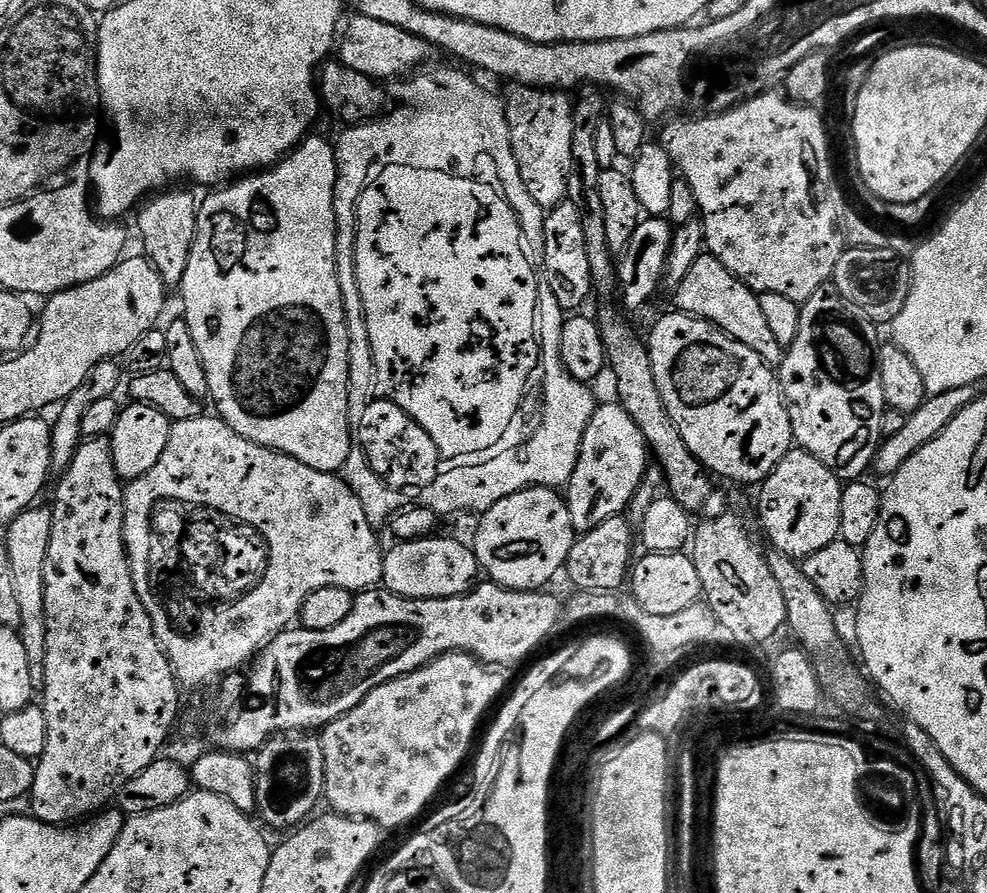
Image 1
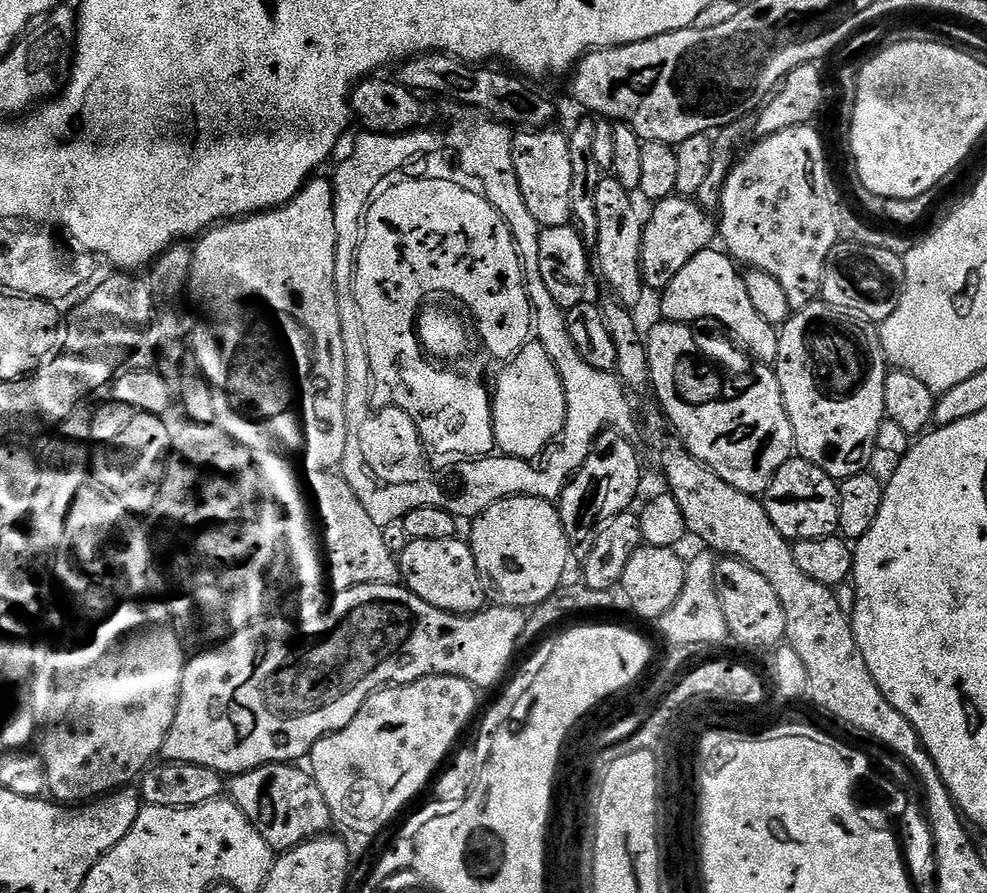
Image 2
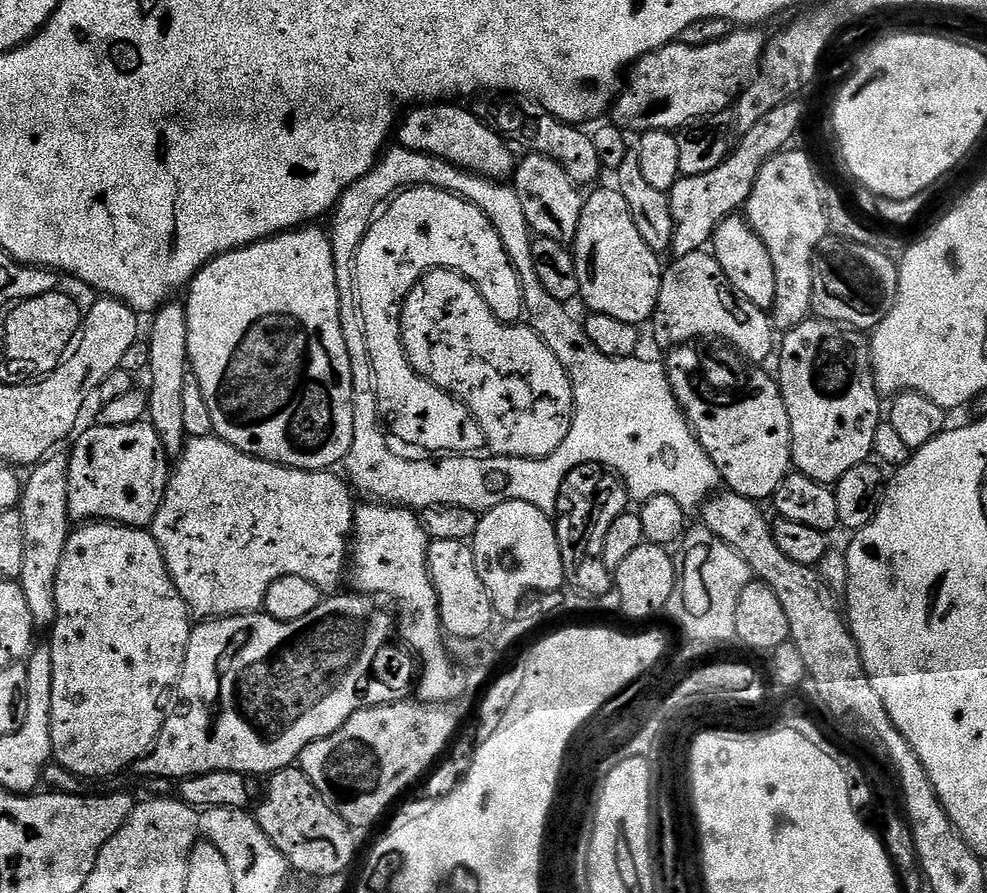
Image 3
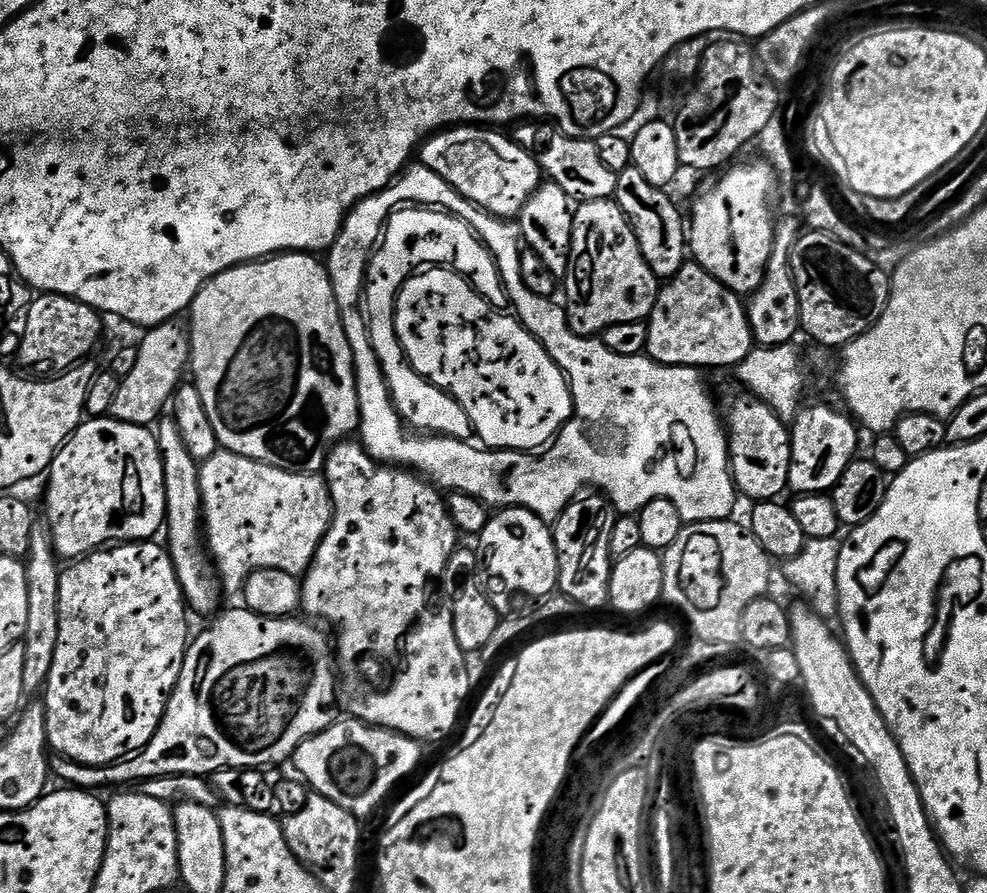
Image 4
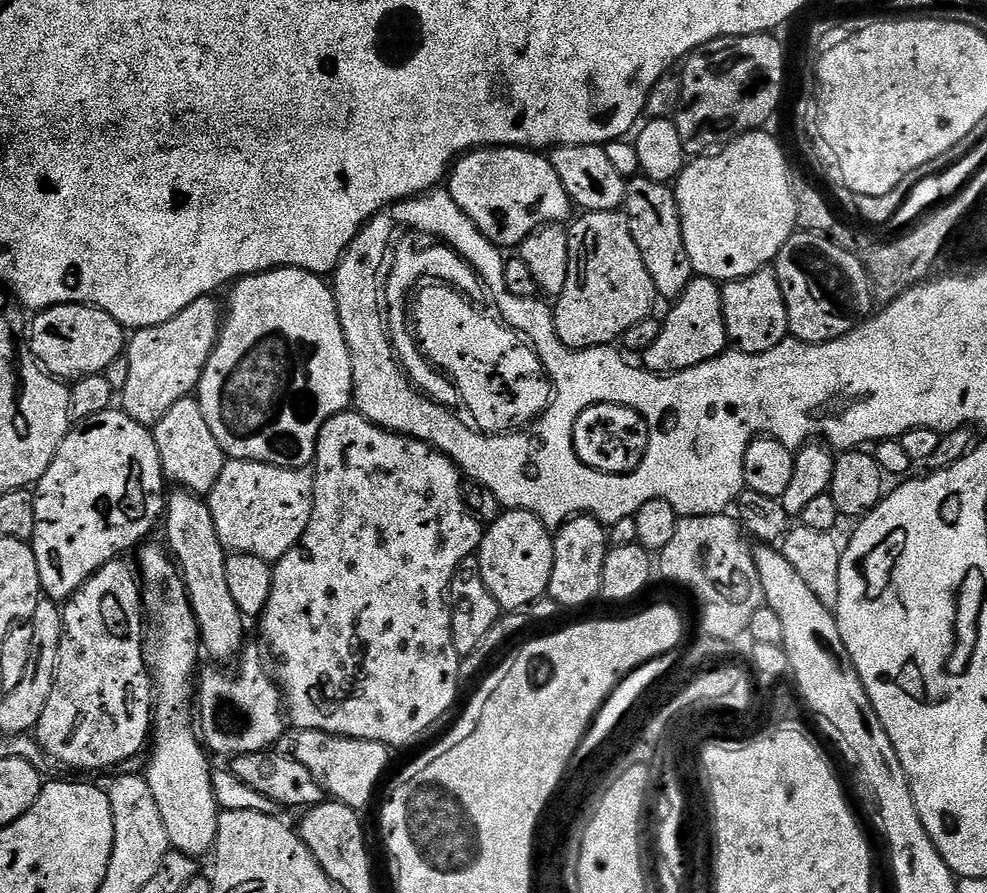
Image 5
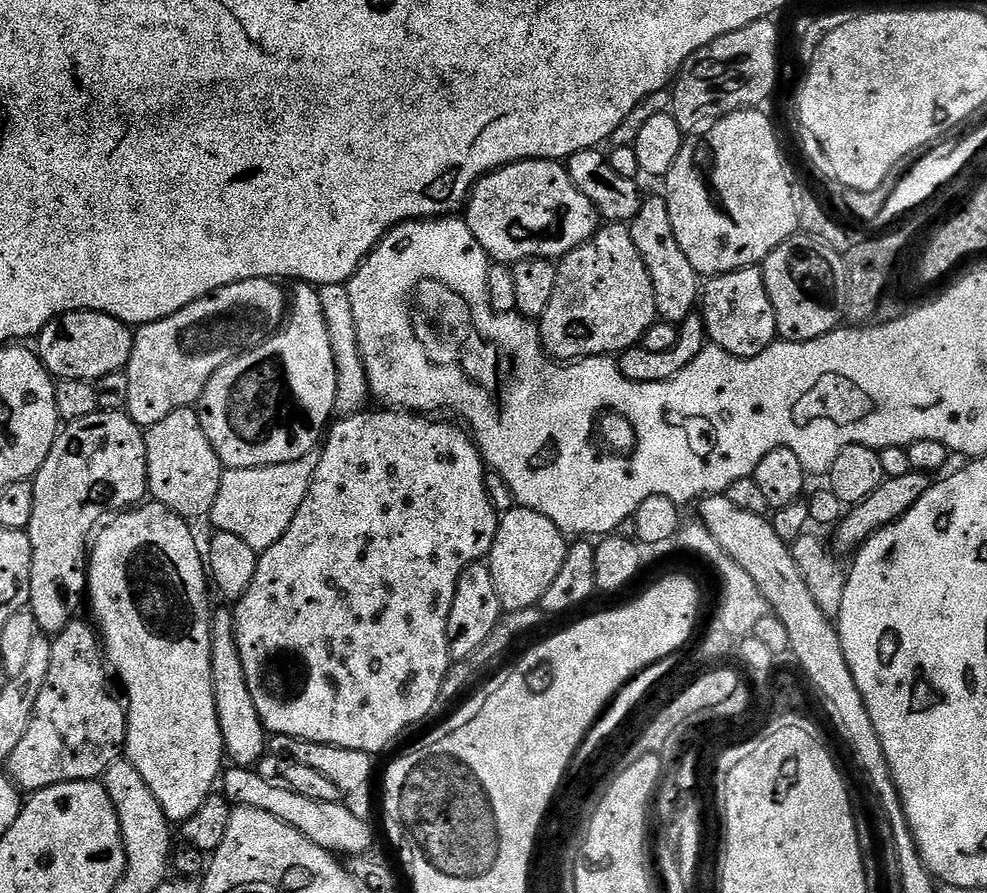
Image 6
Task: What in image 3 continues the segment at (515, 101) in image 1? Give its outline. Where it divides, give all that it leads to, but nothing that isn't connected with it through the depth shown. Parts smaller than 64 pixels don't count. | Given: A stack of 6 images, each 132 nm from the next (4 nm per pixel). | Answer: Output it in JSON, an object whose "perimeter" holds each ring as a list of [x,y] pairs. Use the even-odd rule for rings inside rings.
{"perimeter":[[[534,152],[525,157],[514,169],[514,187],[522,202],[522,211],[526,213],[526,222],[537,237],[545,236],[559,244],[571,245],[578,234],[578,222],[584,209],[585,197],[580,196],[581,189],[572,181],[570,174],[566,174],[566,170],[562,170],[562,166],[558,166],[558,162],[554,162],[548,156]]]}

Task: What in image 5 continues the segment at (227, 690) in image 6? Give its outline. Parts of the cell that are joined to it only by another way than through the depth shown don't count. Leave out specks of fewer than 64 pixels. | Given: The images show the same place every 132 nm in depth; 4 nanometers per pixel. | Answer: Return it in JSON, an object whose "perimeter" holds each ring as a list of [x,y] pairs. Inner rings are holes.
{"perimeter":[[[176,490],[167,497],[166,511],[162,517],[162,532],[168,539],[167,551],[180,569],[184,585],[194,610],[196,625],[200,631],[200,643],[203,651],[213,656],[215,663],[227,665],[227,660],[235,661],[245,651],[244,624],[246,618],[238,610],[234,597],[230,594],[226,579],[226,562],[229,553],[224,551],[214,530],[214,514],[210,514],[207,499],[195,492]]]}

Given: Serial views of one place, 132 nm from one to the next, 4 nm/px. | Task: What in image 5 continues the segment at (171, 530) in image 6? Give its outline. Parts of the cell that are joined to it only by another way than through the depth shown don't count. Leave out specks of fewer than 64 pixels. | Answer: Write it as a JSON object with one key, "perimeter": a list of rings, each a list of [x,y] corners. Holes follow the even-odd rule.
{"perimeter":[[[148,542],[139,549],[140,564],[138,563],[138,579],[142,585],[142,608],[147,619],[156,627],[156,657],[151,657],[150,668],[154,673],[154,743],[151,745],[152,757],[146,760],[146,779],[150,790],[154,793],[154,802],[158,802],[158,811],[162,813],[162,822],[166,822],[166,834],[169,845],[175,851],[204,858],[216,846],[218,822],[222,809],[214,798],[212,789],[213,765],[208,765],[210,759],[201,737],[192,729],[194,724],[194,681],[198,676],[196,663],[202,657],[200,631],[194,618],[194,610],[190,606],[188,591],[184,578],[175,560],[163,547]]]}

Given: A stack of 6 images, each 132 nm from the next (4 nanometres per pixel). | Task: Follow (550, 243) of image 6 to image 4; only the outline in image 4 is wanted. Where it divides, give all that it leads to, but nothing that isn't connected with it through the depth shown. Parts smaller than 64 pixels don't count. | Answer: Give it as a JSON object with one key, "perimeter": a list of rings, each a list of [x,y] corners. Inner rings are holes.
{"perimeter":[[[461,124],[454,128],[446,128],[432,133],[427,140],[421,143],[418,149],[418,160],[423,167],[434,170],[462,198],[474,202],[482,210],[486,210],[495,216],[501,216],[503,220],[512,220],[519,217],[520,211],[530,202],[530,198],[540,188],[542,173],[540,161],[532,156],[520,144],[515,144],[508,136],[503,136],[503,131],[493,130],[488,126],[475,124]]]}

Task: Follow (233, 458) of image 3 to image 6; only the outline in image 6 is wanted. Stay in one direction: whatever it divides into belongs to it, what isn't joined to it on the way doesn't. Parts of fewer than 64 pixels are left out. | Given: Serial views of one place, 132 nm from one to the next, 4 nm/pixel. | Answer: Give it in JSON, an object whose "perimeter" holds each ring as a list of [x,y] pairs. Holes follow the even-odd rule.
{"perimeter":[[[314,451],[285,464],[227,469],[218,486],[218,498],[214,498],[211,527],[215,531],[235,534],[236,537],[242,538],[242,542],[246,542],[246,546],[250,546],[250,550],[257,554],[274,546],[274,542],[278,542],[282,534],[290,530],[290,522],[294,522],[298,506],[302,506],[310,490],[314,470],[318,470],[319,461],[319,451]]]}

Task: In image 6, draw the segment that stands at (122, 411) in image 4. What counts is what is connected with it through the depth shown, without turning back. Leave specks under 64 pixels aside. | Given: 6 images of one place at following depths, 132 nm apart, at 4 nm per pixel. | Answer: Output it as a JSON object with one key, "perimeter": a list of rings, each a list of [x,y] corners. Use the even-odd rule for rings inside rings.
{"perimeter":[[[275,279],[243,280],[190,302],[170,318],[139,325],[126,369],[130,382],[126,415],[147,430],[166,414],[193,407],[215,372],[280,331],[290,300],[279,286]]]}

